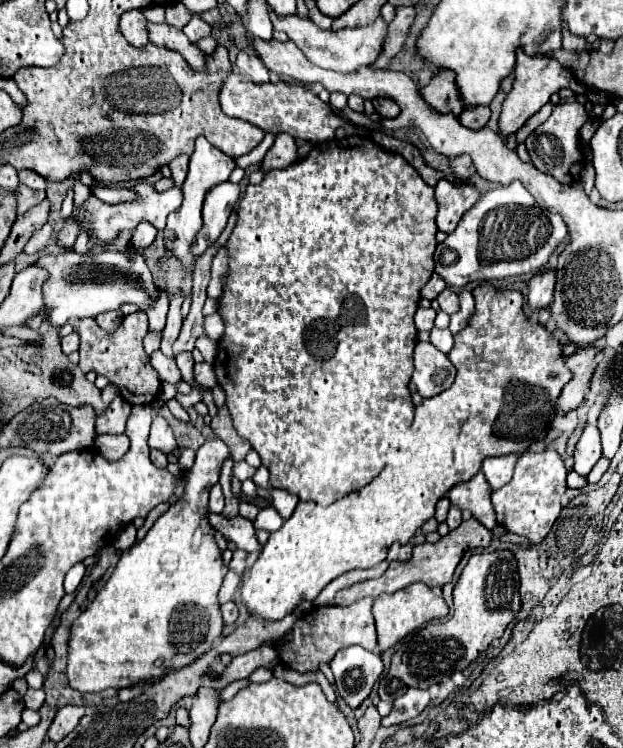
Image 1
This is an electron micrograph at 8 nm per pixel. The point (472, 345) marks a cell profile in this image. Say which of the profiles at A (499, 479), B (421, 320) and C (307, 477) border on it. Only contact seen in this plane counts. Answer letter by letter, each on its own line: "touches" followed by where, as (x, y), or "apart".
A: touches (498, 455)
B: apart
C: touches (374, 477)

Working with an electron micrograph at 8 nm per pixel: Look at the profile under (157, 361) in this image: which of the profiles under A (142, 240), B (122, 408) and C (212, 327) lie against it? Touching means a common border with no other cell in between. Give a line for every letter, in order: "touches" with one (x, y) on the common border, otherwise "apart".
A: apart
B: apart
C: apart

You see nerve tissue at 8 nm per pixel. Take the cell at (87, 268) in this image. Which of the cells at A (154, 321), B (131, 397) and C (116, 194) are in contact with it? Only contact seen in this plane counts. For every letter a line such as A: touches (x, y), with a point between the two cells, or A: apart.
A: touches (155, 302)
B: touches (85, 317)
C: apart

